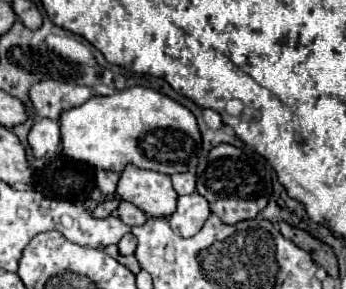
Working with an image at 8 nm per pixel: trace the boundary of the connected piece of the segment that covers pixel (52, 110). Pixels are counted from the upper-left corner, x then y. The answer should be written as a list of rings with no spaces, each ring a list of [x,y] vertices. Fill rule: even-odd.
[[[41,81],[31,87],[29,95],[39,117],[49,117],[53,121],[59,121],[63,111],[83,105],[83,101],[91,99],[95,91],[93,87],[83,87],[75,83]]]

